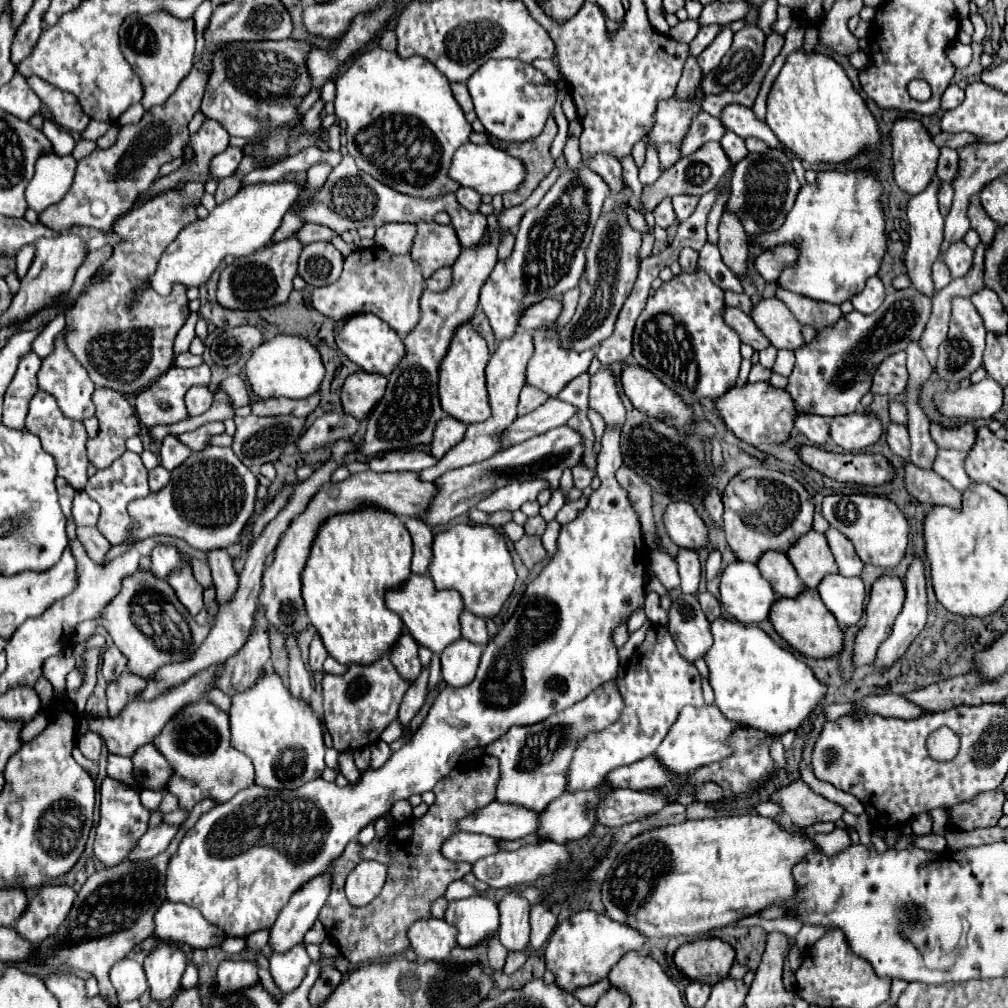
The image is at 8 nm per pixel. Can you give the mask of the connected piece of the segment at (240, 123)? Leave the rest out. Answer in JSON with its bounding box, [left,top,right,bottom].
[200,40,320,156]

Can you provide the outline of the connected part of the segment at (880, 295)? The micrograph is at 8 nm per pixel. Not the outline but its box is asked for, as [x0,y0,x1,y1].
[852,276,886,314]

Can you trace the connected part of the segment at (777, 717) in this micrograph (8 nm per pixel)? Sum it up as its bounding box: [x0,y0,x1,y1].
[704,618,826,736]

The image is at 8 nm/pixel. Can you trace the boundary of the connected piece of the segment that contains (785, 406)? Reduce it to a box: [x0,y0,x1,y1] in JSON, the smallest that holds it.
[714,382,798,448]

